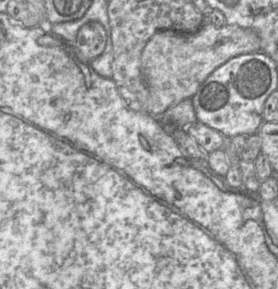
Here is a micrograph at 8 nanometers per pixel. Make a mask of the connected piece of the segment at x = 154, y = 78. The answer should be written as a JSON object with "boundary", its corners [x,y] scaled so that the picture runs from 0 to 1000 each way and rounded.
{"boundary":[[[734,80],[698,114],[612,100],[565,107],[525,149],[504,201],[507,246],[536,311],[529,391],[576,401],[604,374],[687,339],[737,273],[824,204],[939,173],[932,125],[903,100]]]}

